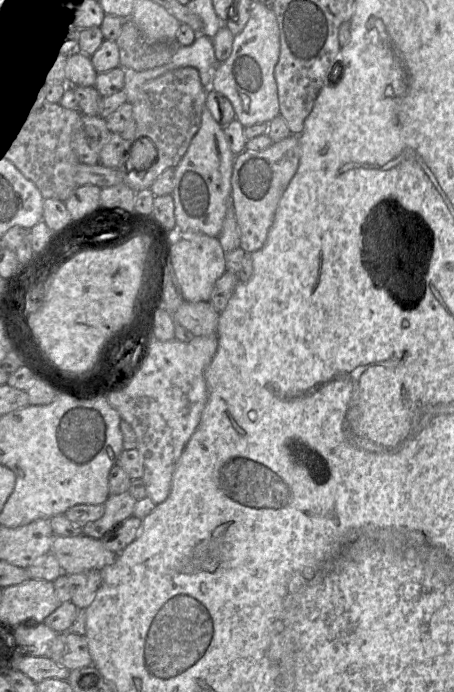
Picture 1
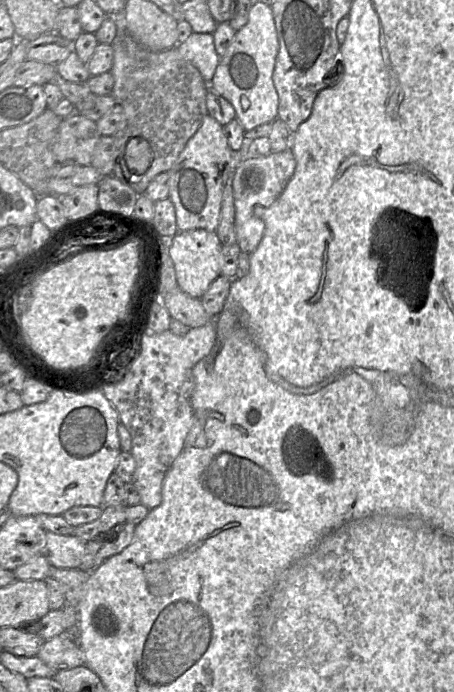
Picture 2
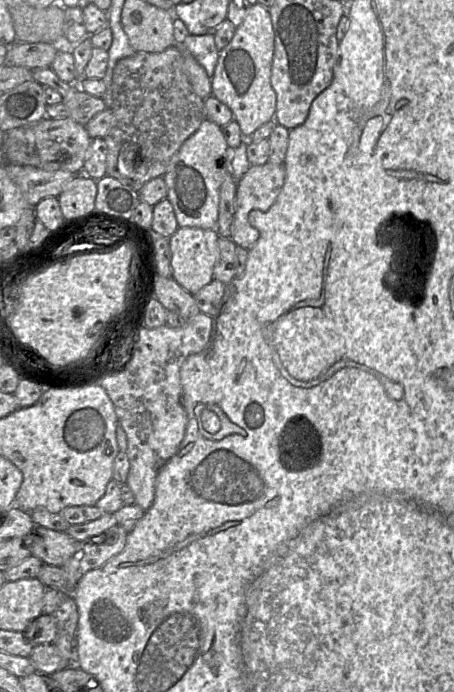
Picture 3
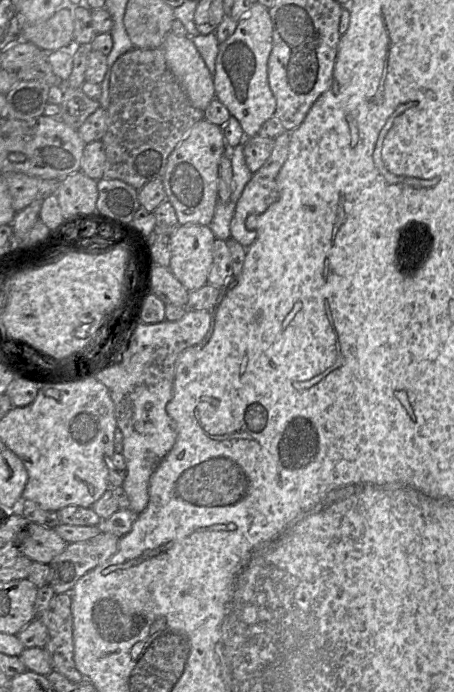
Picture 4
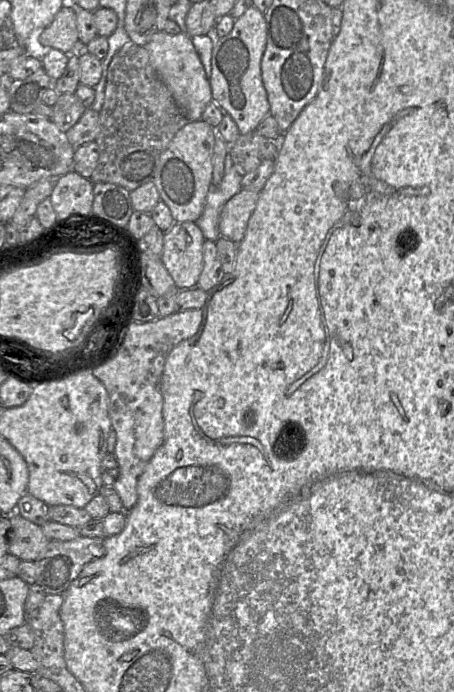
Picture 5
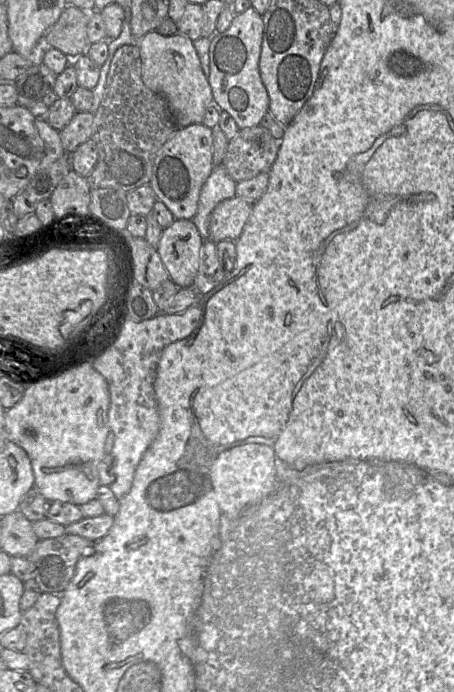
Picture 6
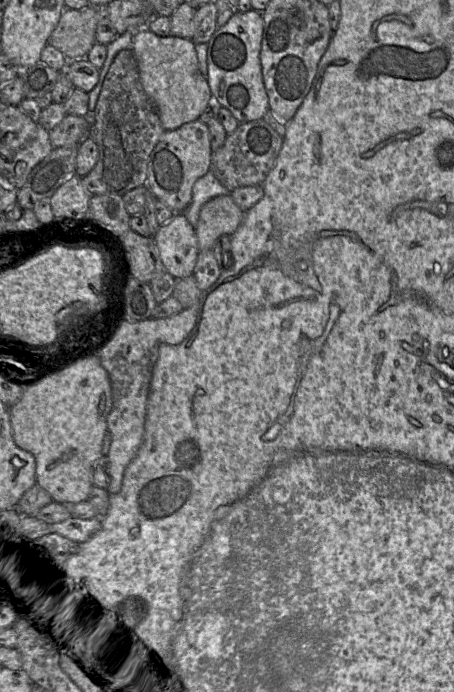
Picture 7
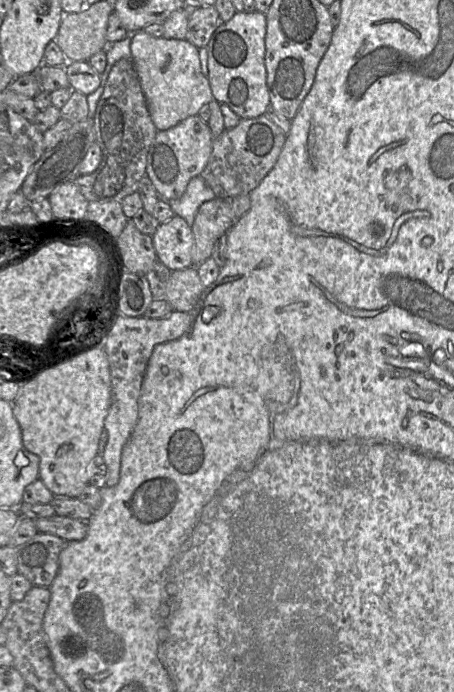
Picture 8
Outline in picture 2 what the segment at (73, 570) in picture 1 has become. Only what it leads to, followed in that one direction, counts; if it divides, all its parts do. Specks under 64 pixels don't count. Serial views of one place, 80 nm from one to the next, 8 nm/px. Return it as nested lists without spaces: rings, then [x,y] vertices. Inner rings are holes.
[[[46,531],[46,544],[42,549],[50,565],[57,568],[78,569],[85,555],[86,542],[74,535],[57,535]]]

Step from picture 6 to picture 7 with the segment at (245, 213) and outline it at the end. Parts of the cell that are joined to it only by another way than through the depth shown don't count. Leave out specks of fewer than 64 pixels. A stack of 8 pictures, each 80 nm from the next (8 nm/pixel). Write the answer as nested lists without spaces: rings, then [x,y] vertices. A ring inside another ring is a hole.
[[[231,194],[214,197],[200,209],[197,227],[195,229],[199,252],[210,250],[223,235],[232,235],[241,224],[245,212],[234,202]]]

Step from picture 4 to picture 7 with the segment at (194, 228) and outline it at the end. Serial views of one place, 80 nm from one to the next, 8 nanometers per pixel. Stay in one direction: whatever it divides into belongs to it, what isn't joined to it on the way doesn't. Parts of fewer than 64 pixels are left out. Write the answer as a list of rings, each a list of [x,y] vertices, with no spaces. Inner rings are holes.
[[[174,213],[167,223],[159,227],[153,239],[168,273],[174,278],[185,278],[193,275],[199,255],[198,241],[195,229],[183,213]]]

